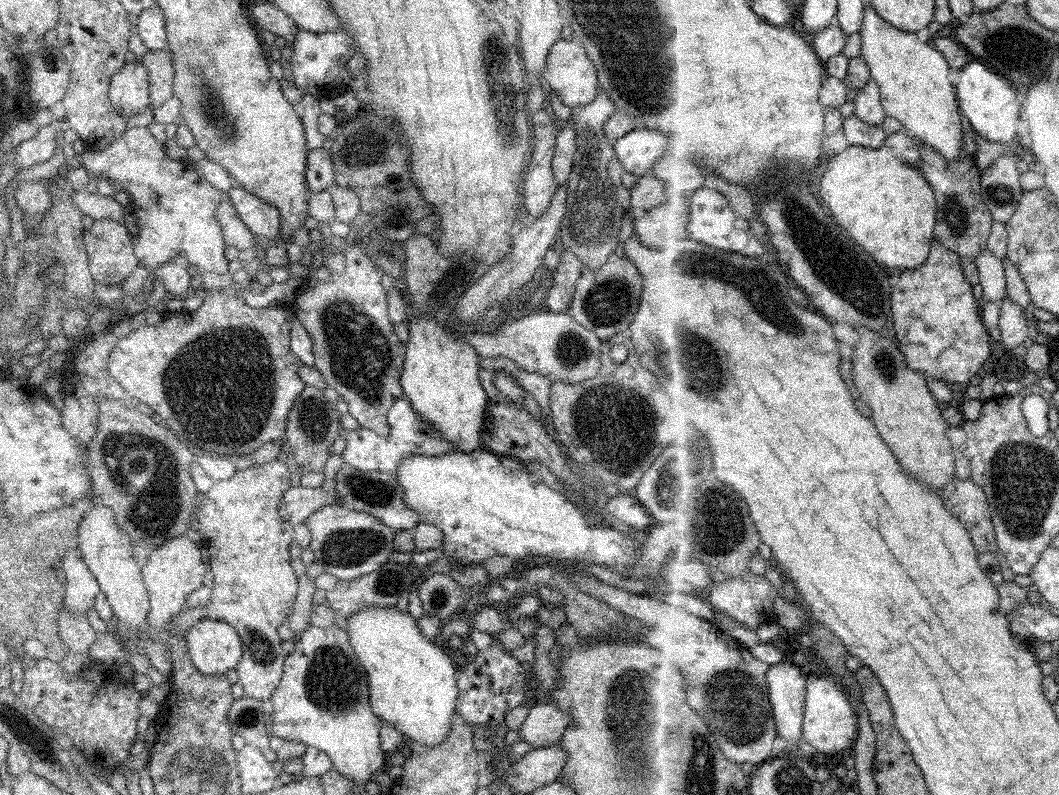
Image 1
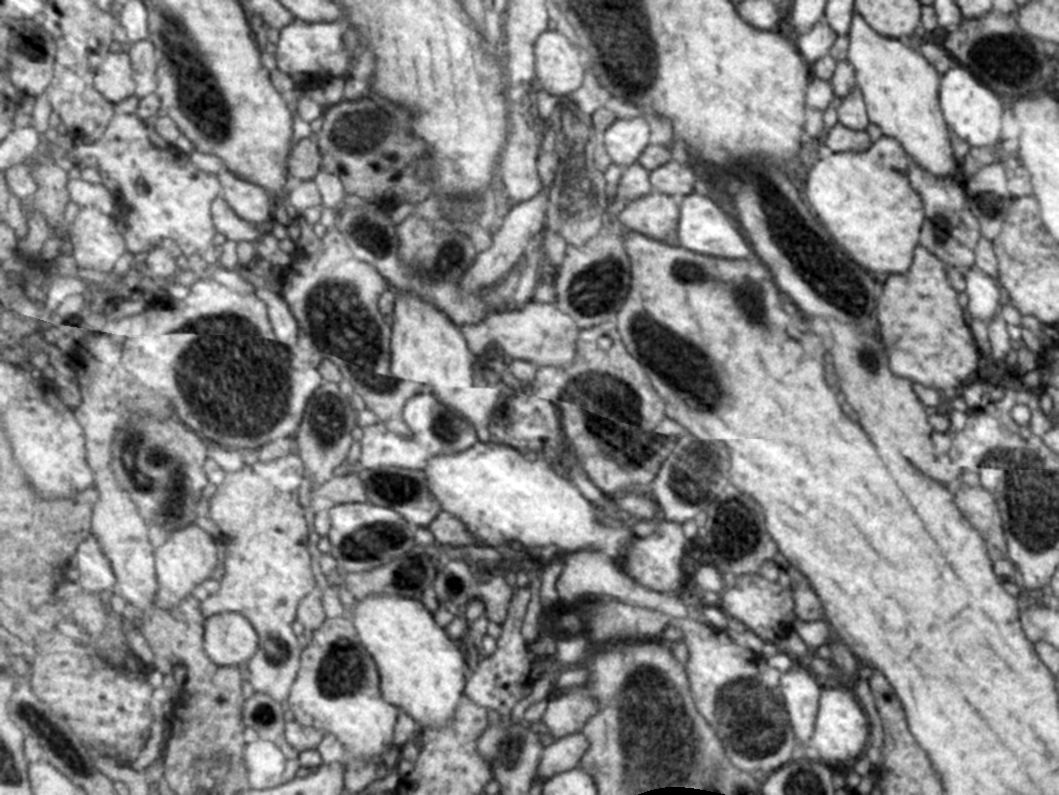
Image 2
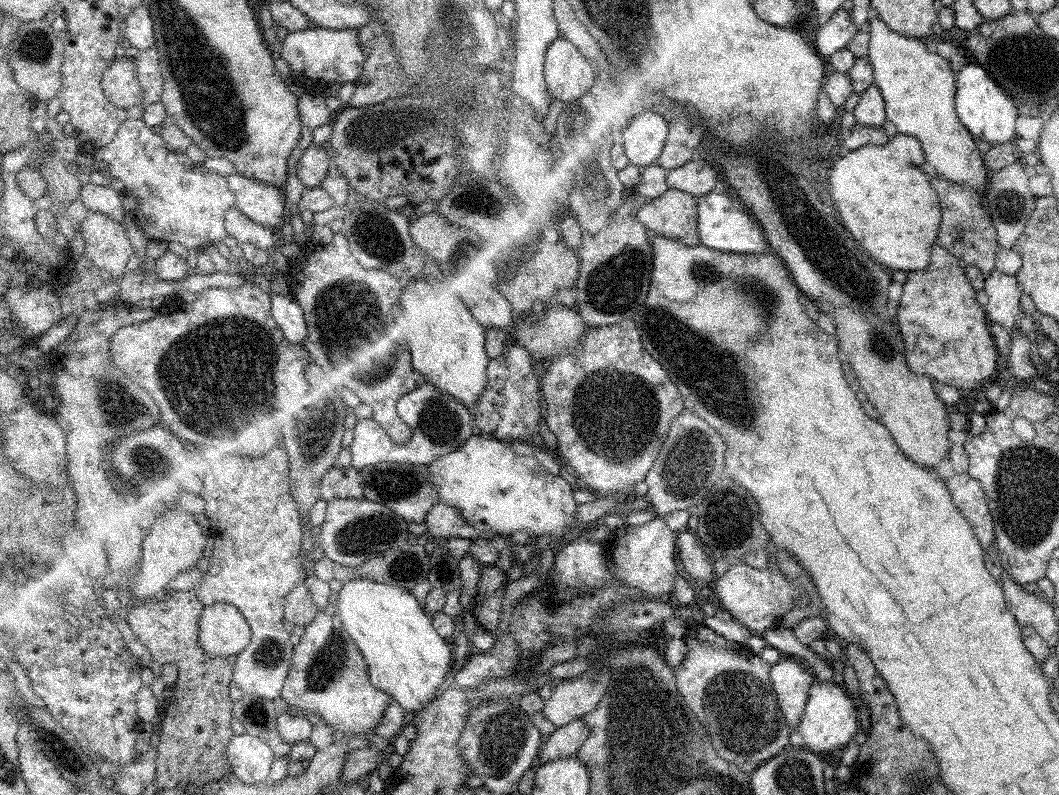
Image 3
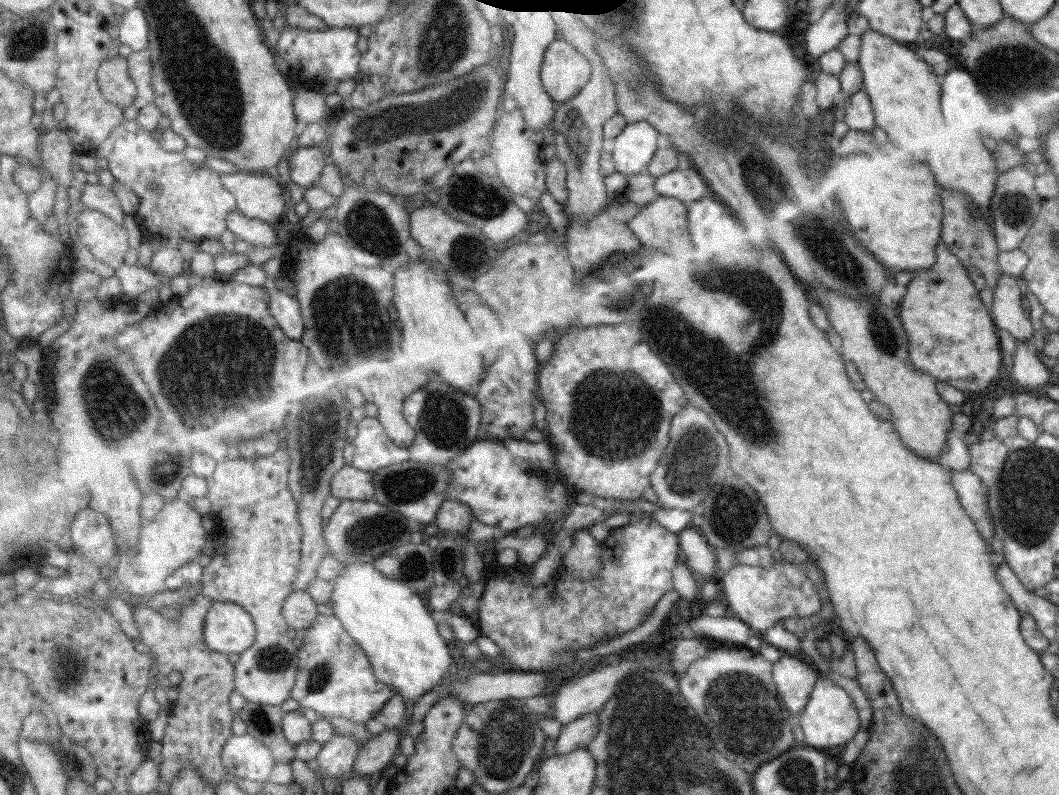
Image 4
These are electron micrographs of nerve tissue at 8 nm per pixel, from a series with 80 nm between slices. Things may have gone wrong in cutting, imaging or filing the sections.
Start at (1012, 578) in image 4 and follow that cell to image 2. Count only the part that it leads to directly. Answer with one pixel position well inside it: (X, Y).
(1040, 624)

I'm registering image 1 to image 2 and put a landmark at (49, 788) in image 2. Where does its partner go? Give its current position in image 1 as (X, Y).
(35, 794)

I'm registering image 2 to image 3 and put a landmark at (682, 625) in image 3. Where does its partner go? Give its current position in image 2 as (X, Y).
(692, 631)

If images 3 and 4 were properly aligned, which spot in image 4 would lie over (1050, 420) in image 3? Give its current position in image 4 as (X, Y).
(1053, 421)

